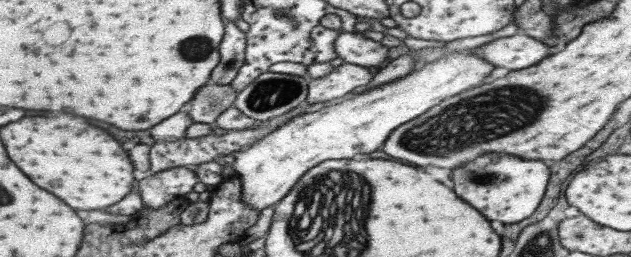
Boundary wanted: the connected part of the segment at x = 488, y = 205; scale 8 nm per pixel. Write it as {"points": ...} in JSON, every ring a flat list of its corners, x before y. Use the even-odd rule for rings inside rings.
{"points":[[486,154,462,168,454,170,456,192,464,196,474,208,480,208,490,220,500,220,502,224,514,224,530,216,544,196,548,184,548,168,536,160,518,160,514,156]]}

